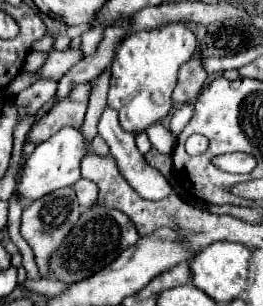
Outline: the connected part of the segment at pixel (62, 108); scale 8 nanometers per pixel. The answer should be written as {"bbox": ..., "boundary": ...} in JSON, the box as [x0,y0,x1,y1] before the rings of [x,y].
{"bbox":[27,84,91,144],"boundary":[[[87,84],[75,86],[69,96],[59,100],[47,114],[43,114],[33,124],[33,128],[27,134],[27,140],[41,144],[43,140],[51,138],[57,130],[65,126],[81,128],[85,112],[87,112],[87,104],[89,104],[89,94],[91,94],[91,86]]]}

